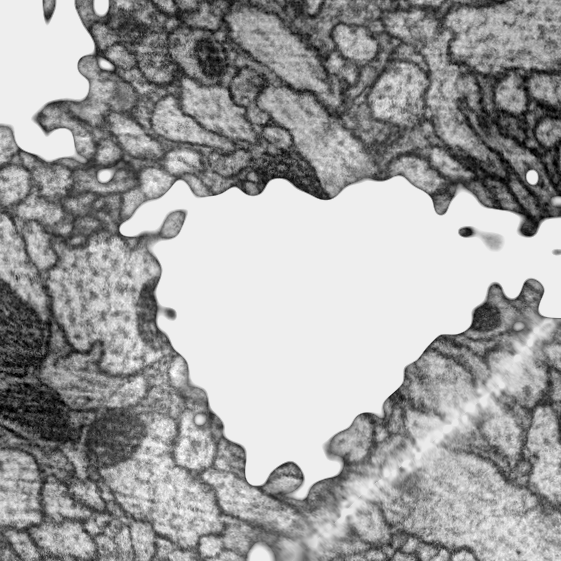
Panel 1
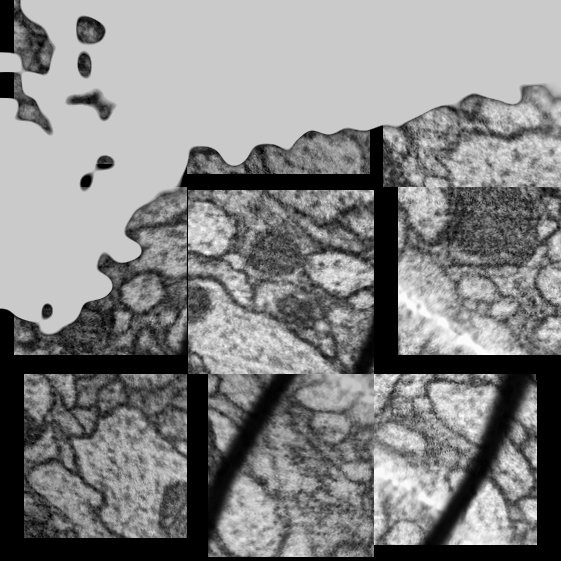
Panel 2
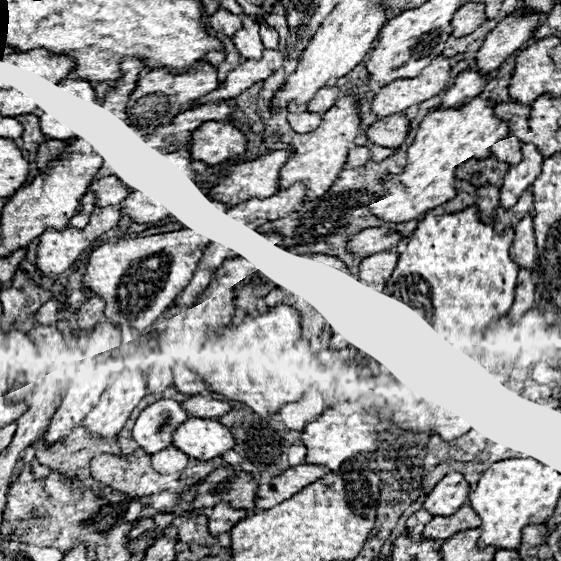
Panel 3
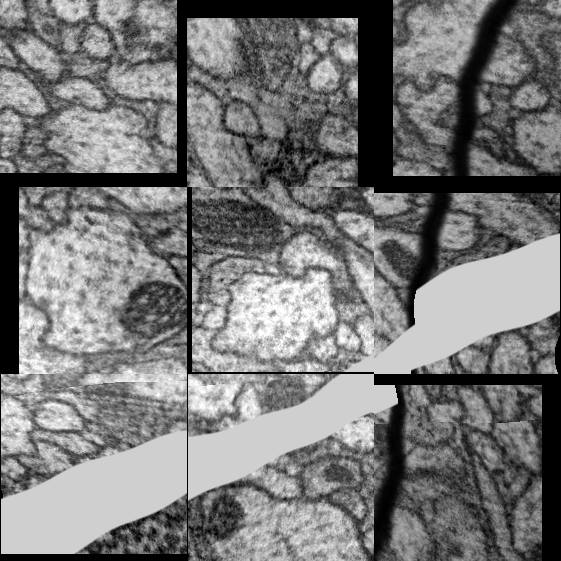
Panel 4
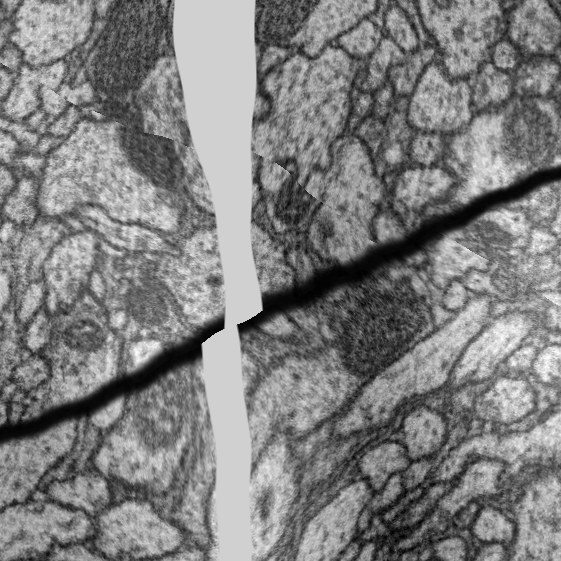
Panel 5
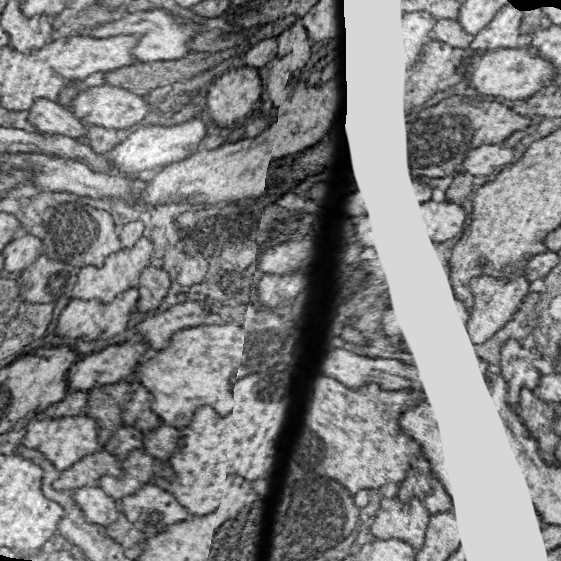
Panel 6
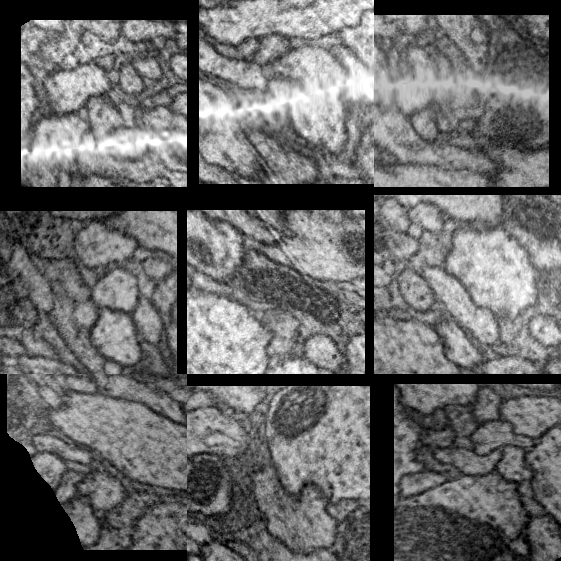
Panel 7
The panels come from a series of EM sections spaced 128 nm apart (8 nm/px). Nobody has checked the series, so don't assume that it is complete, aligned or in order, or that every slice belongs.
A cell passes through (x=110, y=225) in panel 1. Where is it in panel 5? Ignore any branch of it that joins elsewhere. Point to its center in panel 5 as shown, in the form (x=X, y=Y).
(x=372, y=130)

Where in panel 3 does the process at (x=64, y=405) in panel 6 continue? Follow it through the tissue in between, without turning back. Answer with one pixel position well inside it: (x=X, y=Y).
(x=515, y=116)

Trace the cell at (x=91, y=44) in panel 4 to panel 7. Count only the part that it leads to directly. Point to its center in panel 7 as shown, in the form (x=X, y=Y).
(x=542, y=329)

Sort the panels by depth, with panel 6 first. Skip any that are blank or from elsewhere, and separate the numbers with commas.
6, 5, 1, 7, 3, 4, 2

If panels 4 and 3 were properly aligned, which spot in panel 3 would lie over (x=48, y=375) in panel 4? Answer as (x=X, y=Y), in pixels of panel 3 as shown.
(x=424, y=432)

